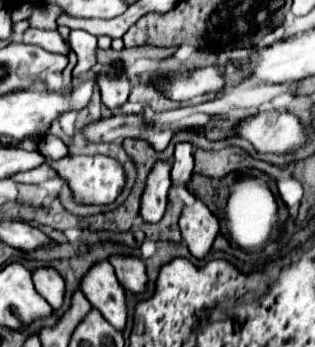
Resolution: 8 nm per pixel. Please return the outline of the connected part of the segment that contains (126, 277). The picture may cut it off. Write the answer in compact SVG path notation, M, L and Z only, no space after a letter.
M110 257L110 263L116 269L118 281L132 293L148 293L148 275L146 267L138 257Z

